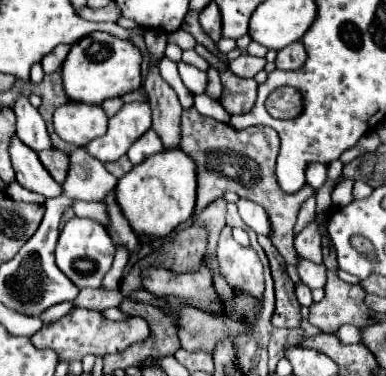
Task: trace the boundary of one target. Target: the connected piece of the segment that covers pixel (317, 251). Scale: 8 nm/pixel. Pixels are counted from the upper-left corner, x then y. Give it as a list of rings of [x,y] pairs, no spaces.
[[[309,223],[297,237],[295,237],[295,249],[299,253],[299,257],[307,259],[307,261],[315,261],[321,263],[323,255],[321,255],[321,237],[319,237],[319,229],[313,223]]]

